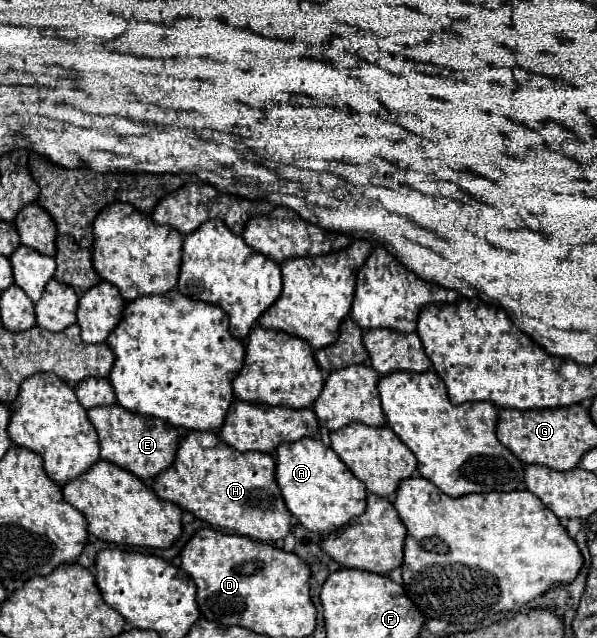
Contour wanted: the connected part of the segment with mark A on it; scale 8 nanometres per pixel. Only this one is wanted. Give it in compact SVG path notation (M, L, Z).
M318 439L284 443L276 451L276 481L290 513L308 529L330 535L350 519L366 511L366 485L340 461L340 457Z

